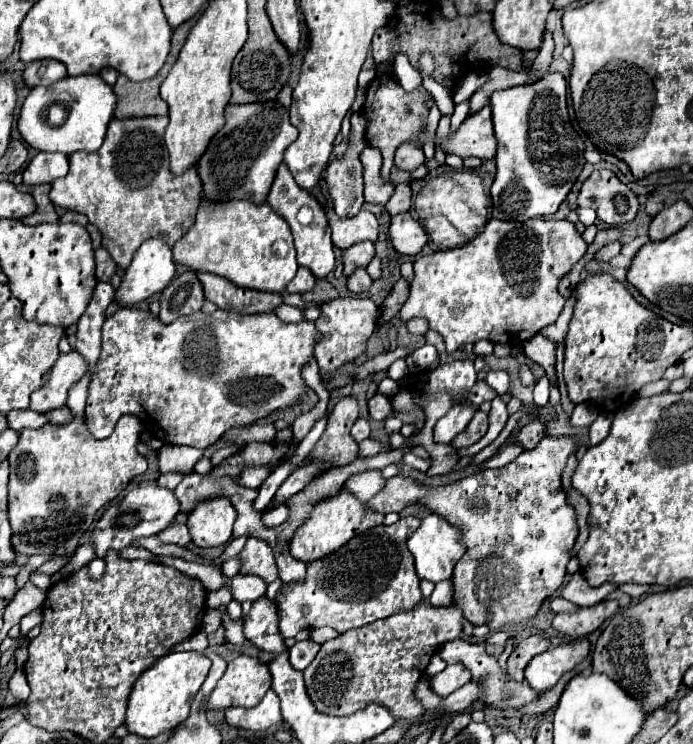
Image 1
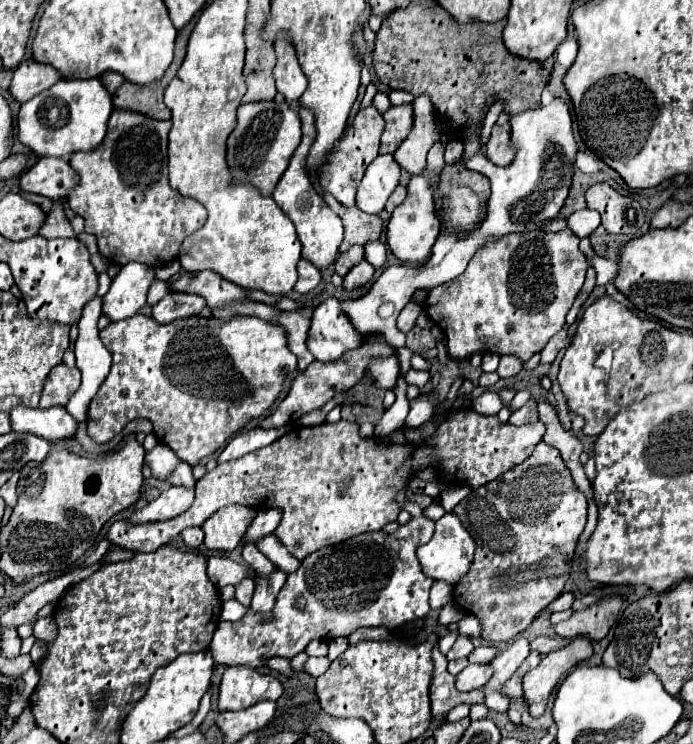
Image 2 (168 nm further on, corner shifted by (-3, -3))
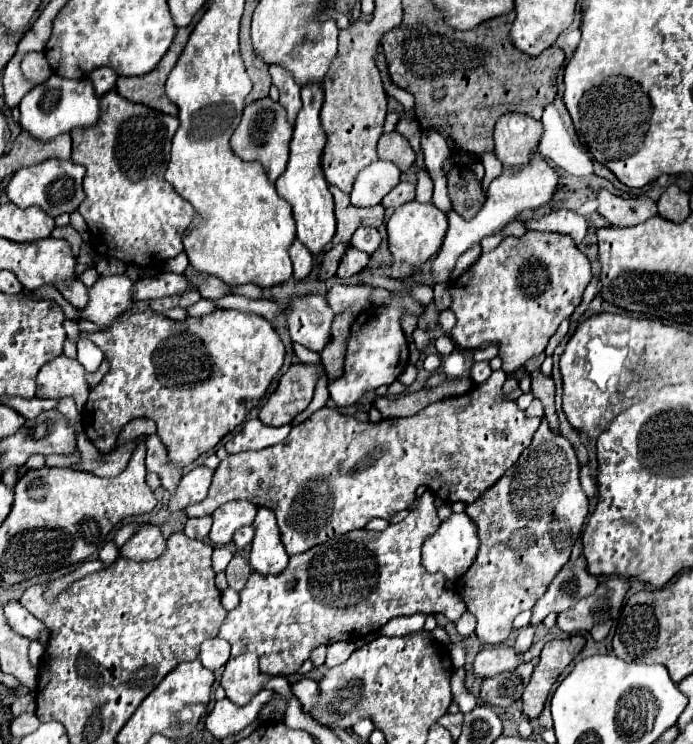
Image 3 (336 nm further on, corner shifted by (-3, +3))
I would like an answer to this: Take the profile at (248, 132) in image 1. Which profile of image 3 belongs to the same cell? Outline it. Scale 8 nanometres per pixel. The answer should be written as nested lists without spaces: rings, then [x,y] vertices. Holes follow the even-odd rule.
[[[269,98],[257,100],[243,110],[241,124],[237,126],[235,134],[231,136],[231,150],[245,162],[257,160],[265,166],[267,176],[271,182],[275,182],[287,166],[289,160],[289,142],[291,142],[293,126],[287,122],[287,114],[279,102],[273,102]]]

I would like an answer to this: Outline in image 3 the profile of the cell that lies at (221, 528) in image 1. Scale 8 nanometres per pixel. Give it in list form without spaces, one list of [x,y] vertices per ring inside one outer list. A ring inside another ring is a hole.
[[[247,500],[227,502],[225,506],[217,508],[213,512],[213,528],[209,532],[211,542],[213,544],[229,544],[235,530],[253,524],[255,514],[257,514],[257,506],[253,506]]]

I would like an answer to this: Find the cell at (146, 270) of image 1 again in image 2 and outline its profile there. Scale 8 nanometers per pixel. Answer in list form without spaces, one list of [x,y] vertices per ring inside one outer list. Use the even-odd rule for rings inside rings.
[[[141,262],[125,264],[113,278],[109,292],[103,296],[103,314],[113,322],[131,318],[145,306],[147,292],[155,280],[157,276],[151,266]]]

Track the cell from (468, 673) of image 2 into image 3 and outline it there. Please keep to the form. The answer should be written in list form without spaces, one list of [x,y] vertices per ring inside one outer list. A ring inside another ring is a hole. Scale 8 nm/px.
[[[497,646],[497,648],[483,648],[475,662],[473,662],[473,672],[479,678],[493,678],[505,670],[513,670],[521,664],[521,654],[515,652],[511,646]]]

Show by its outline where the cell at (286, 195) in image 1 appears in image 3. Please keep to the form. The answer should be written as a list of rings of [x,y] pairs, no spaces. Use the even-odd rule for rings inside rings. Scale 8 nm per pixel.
[[[317,82],[305,84],[301,88],[303,108],[297,116],[291,140],[291,156],[287,170],[277,178],[277,192],[293,206],[293,218],[297,224],[297,238],[313,252],[321,252],[325,244],[331,242],[335,234],[335,214],[333,214],[333,196],[329,192],[329,184],[325,182],[321,170],[321,154],[325,148],[325,132],[321,130],[321,106],[323,106],[323,86]]]

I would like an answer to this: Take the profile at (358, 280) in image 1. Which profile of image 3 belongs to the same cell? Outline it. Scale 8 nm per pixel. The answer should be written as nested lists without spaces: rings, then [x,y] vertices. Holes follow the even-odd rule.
[[[347,246],[345,254],[341,256],[339,268],[337,268],[337,276],[339,278],[353,278],[355,274],[359,274],[367,266],[367,262],[369,262],[369,254],[359,252],[353,246]]]

